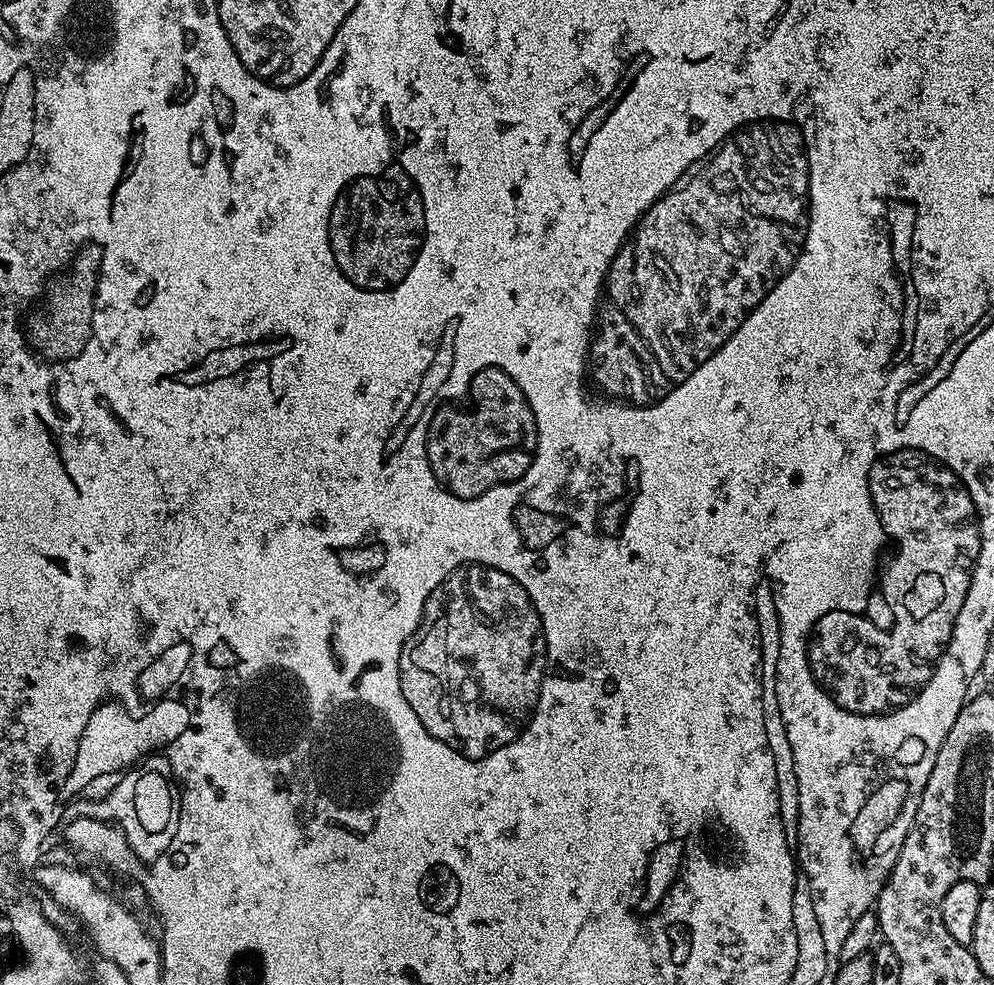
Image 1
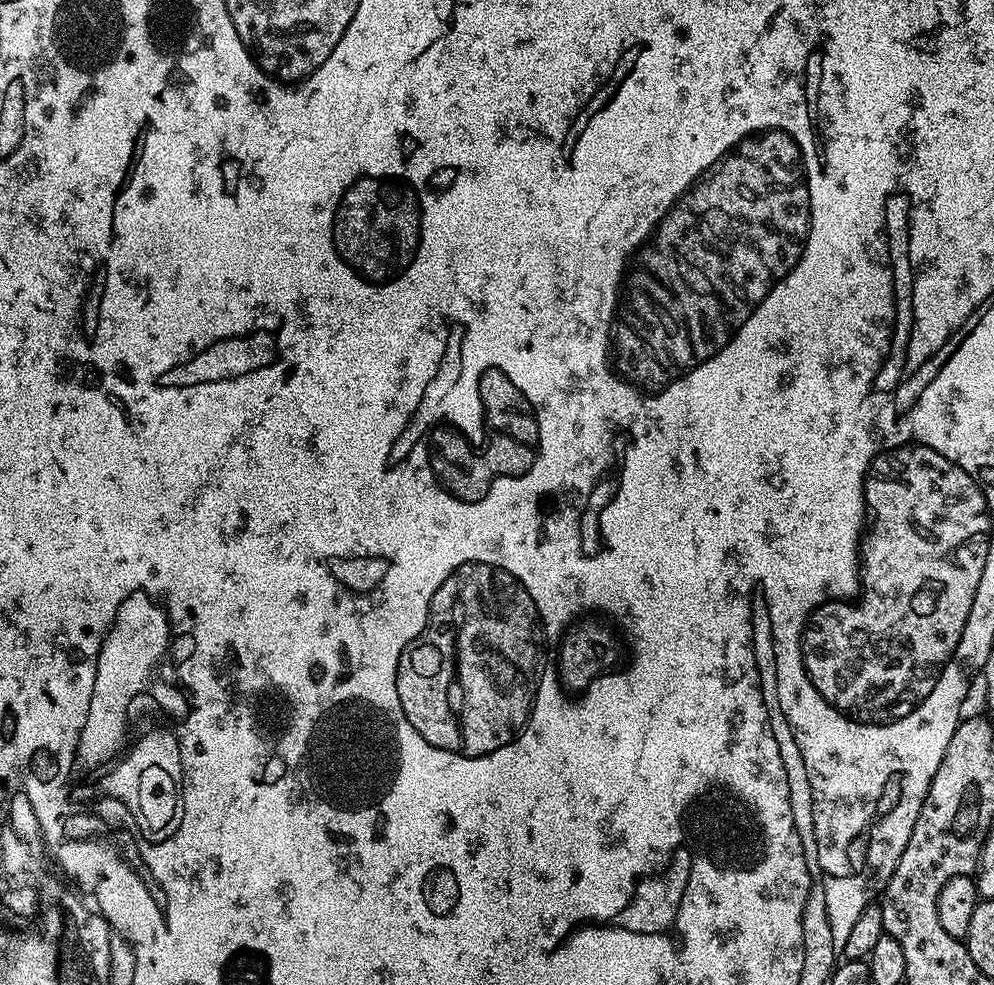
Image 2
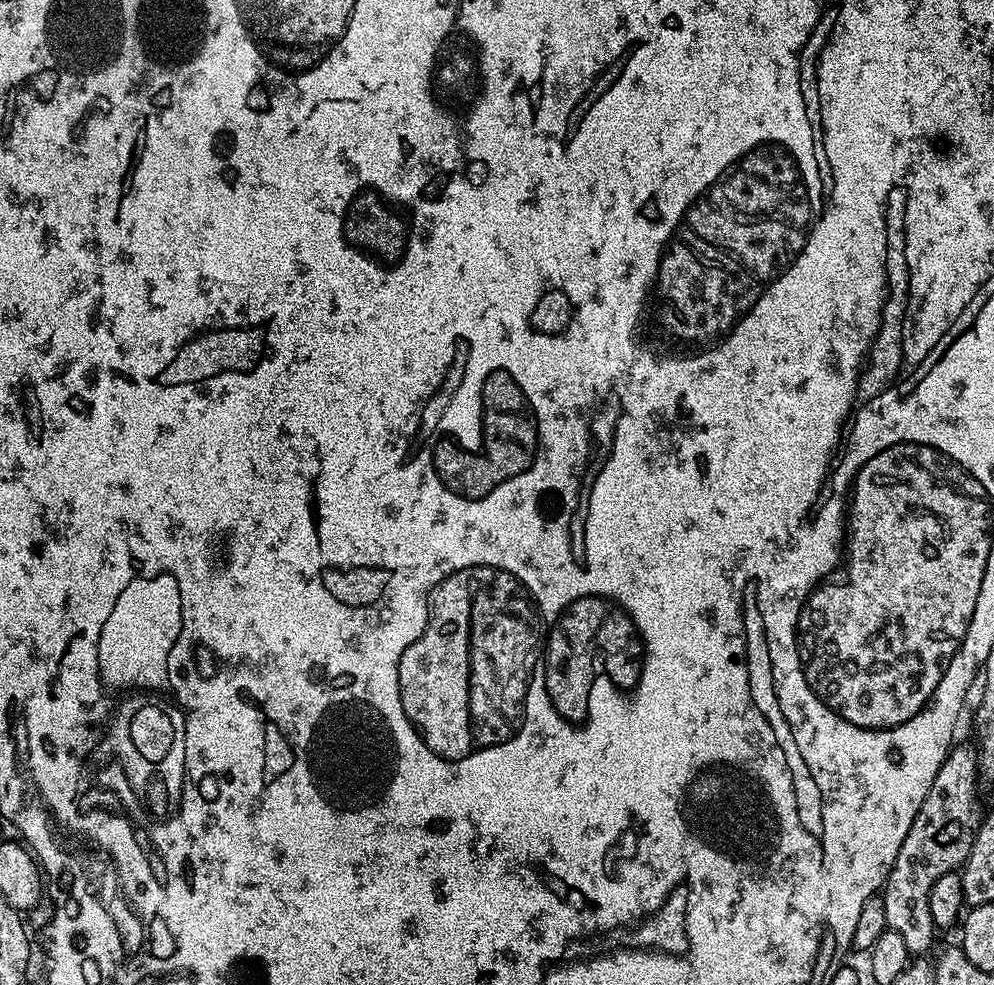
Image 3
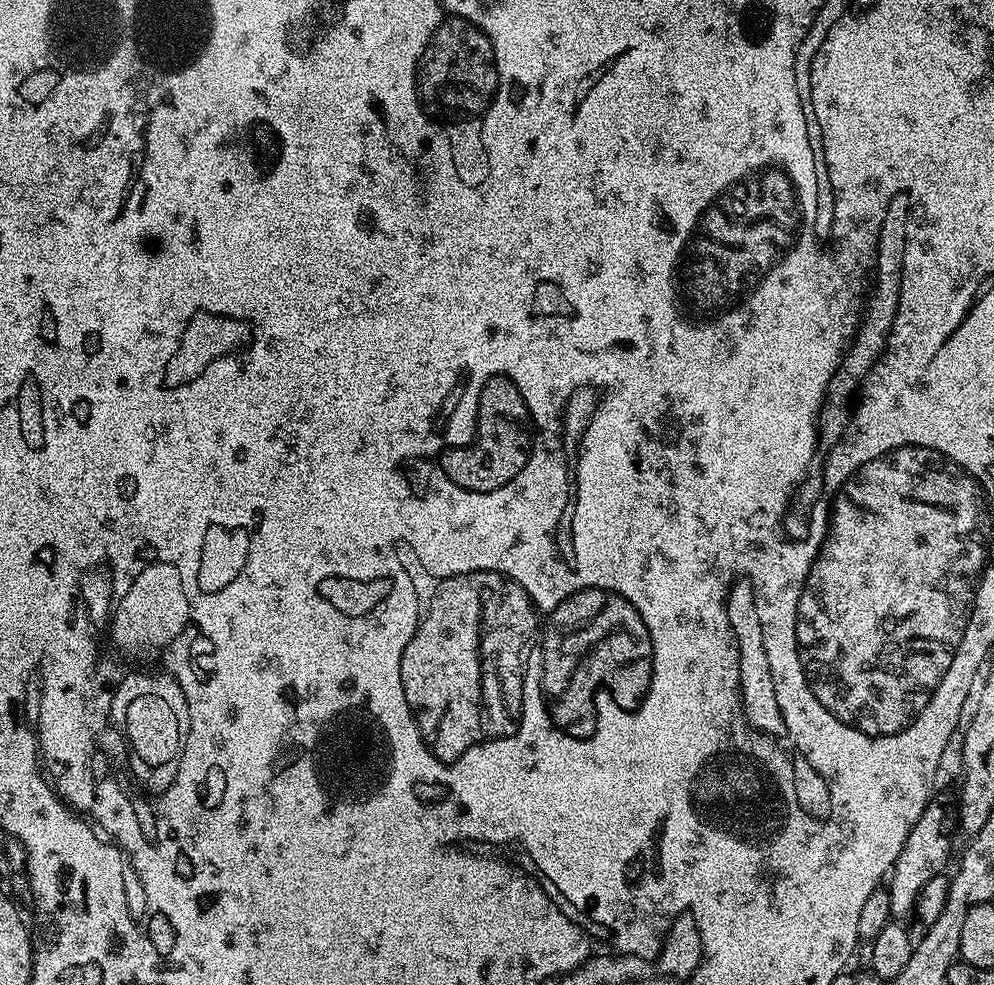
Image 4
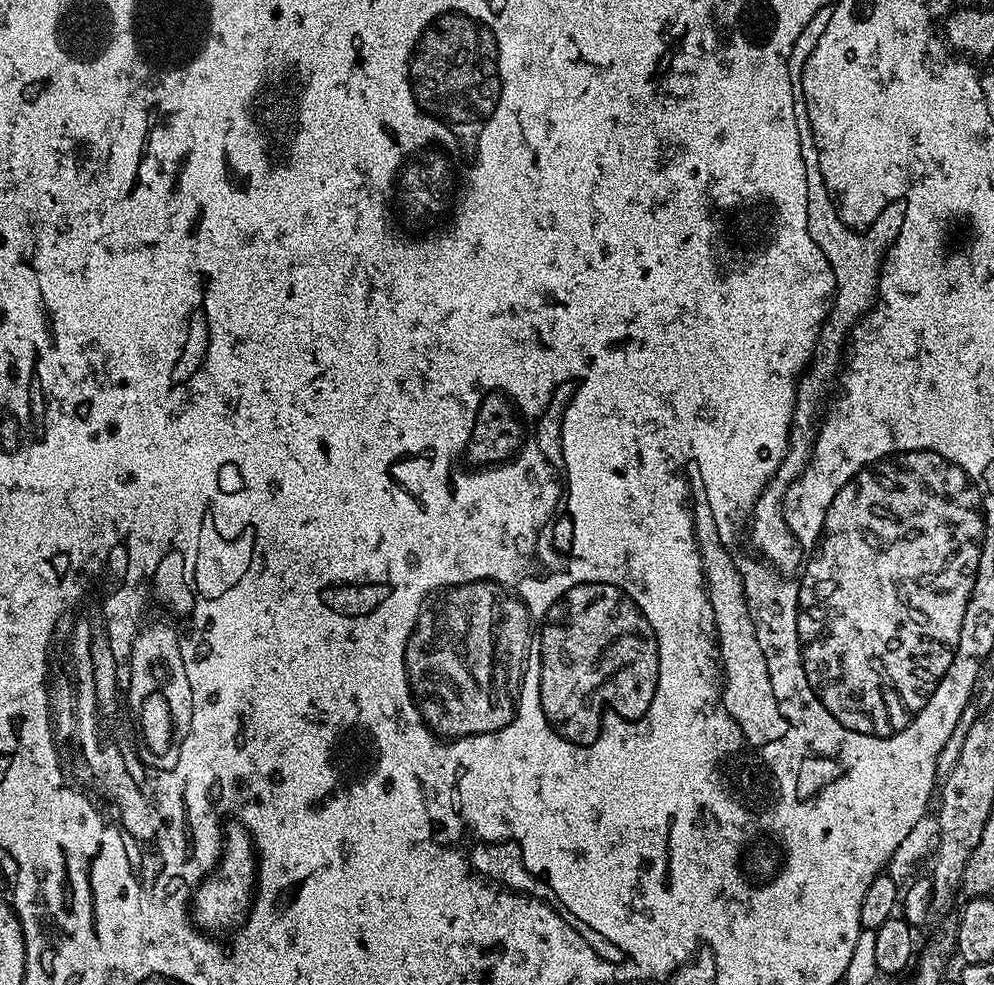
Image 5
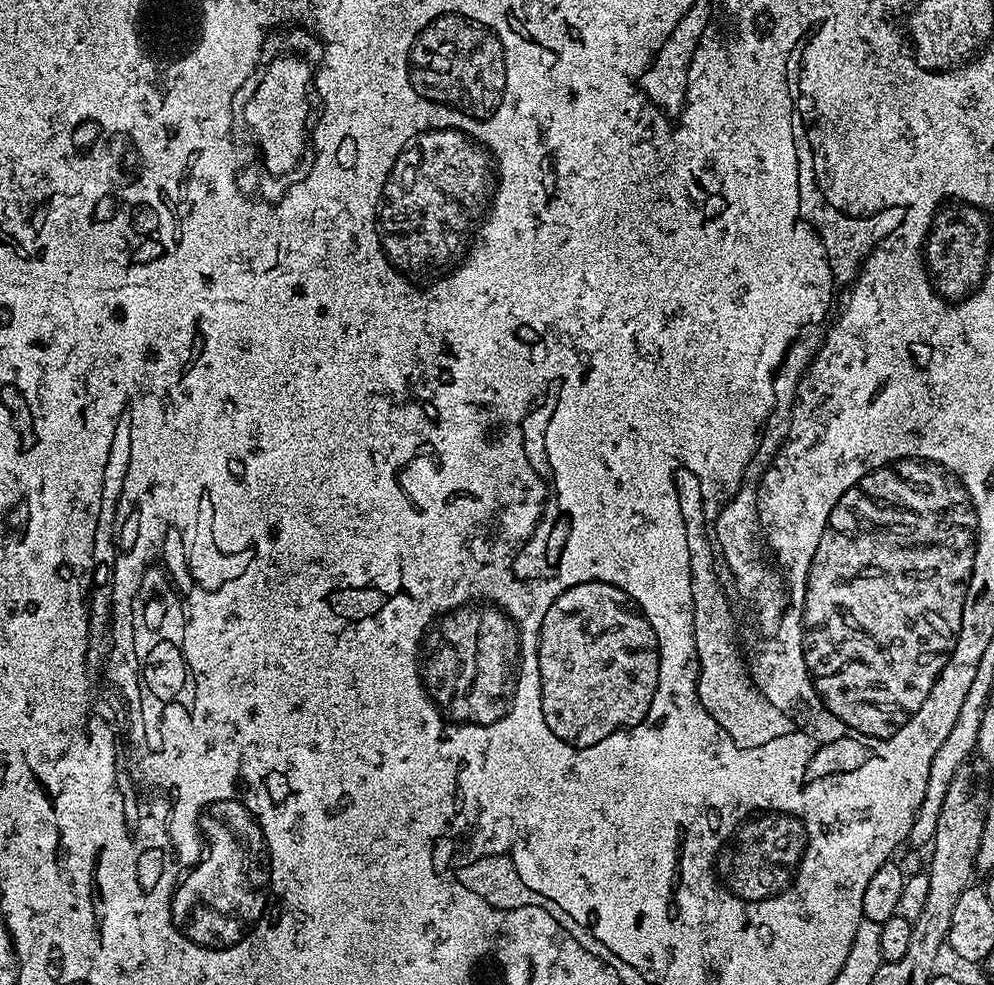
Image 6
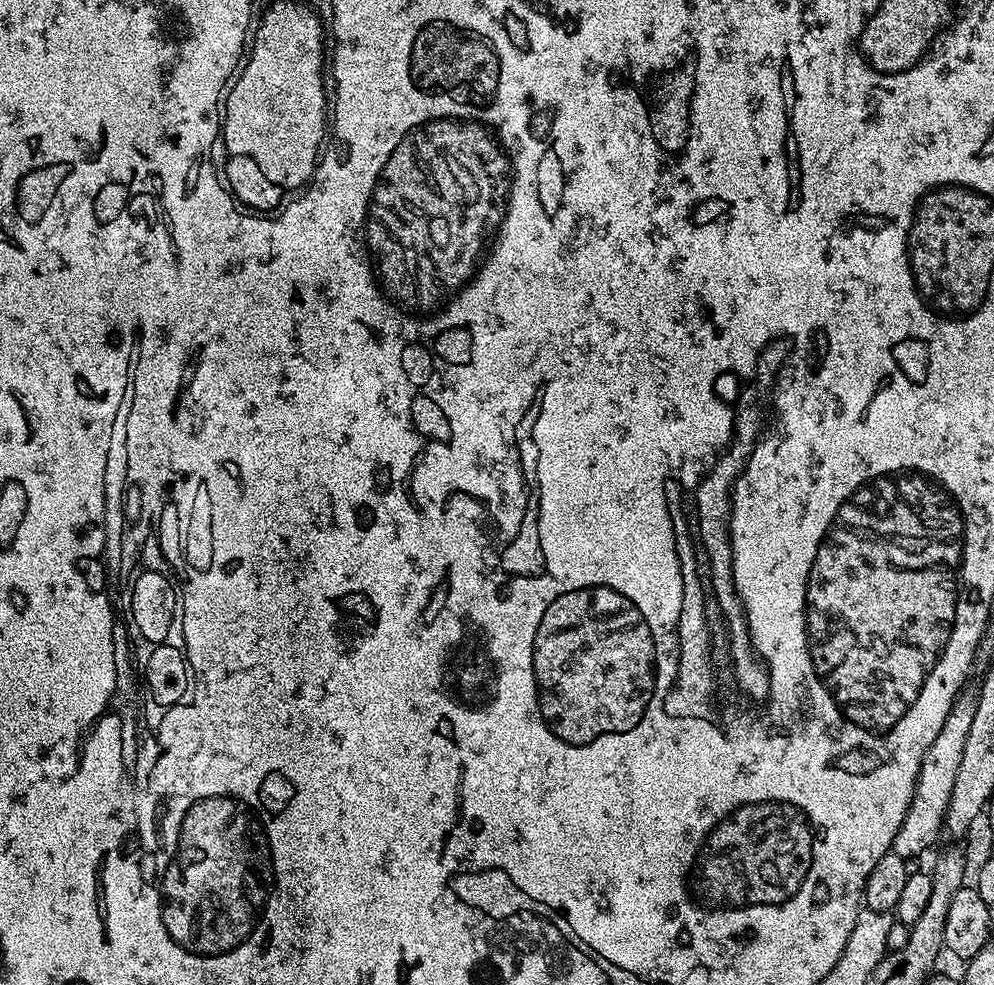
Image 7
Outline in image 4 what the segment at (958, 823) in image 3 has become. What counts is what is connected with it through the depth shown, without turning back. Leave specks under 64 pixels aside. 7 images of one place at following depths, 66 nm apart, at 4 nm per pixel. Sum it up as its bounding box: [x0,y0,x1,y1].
[886,802,954,918]

